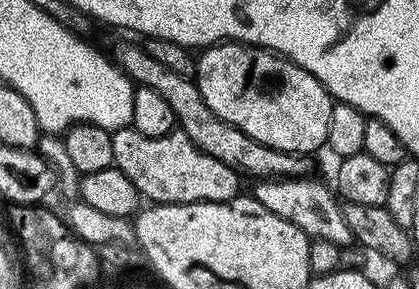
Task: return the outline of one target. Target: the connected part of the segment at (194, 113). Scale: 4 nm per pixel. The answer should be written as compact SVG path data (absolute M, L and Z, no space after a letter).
M142 44L117 46L113 61L126 77L131 78L135 85L153 87L153 91L159 92L168 101L175 116L178 132L186 135L201 151L205 151L205 155L213 155L213 159L221 159L221 163L225 163L225 167L229 167L244 178L309 177L316 172L314 156L274 149L245 135L245 131L233 127L233 123L225 123L225 119L221 119L221 115L209 111L205 99L201 99L198 84L192 78L182 77L169 71L169 67L165 67L157 59L153 59L153 55L149 55Z

